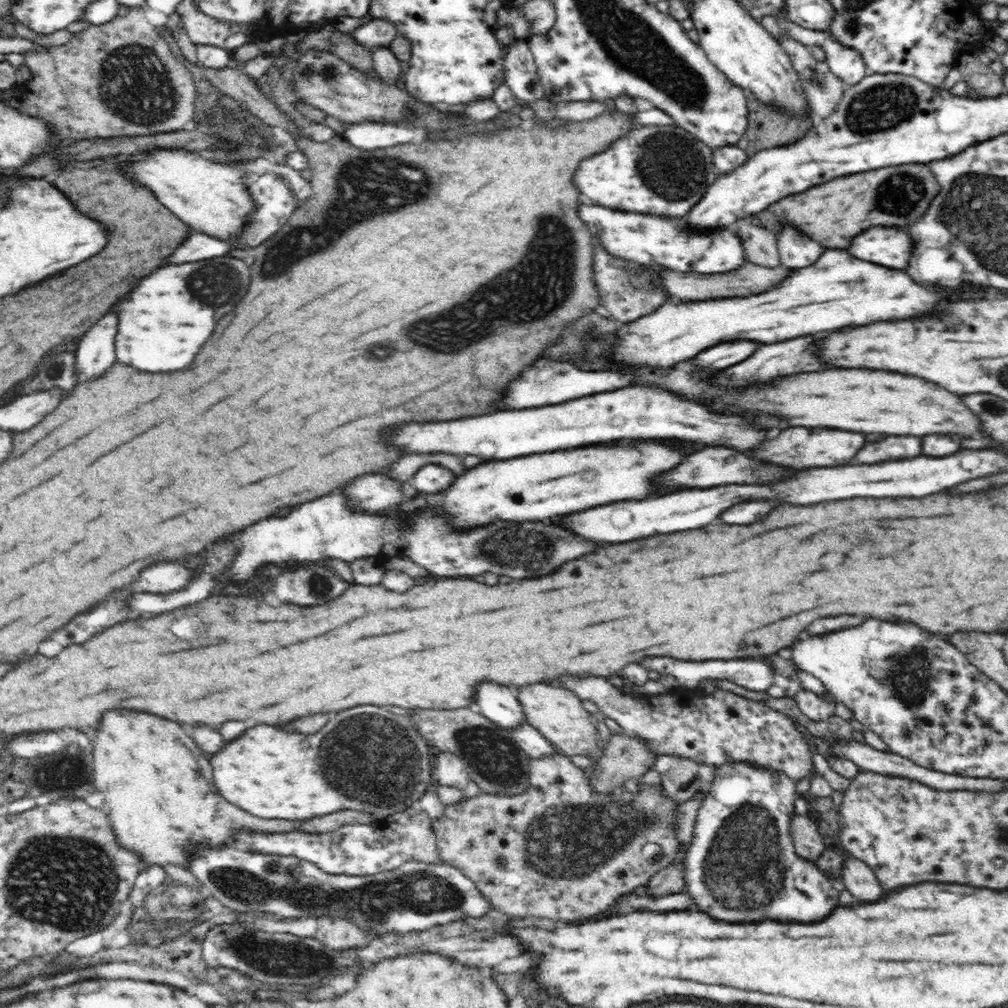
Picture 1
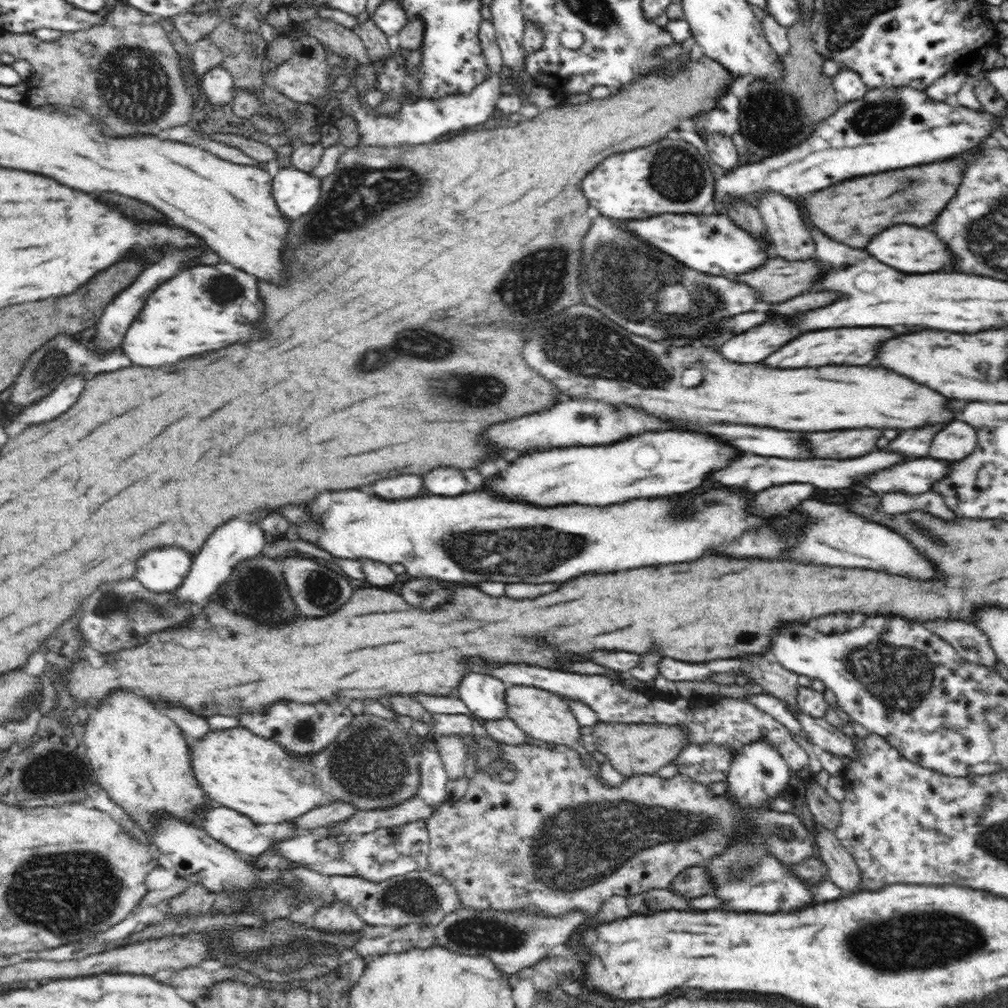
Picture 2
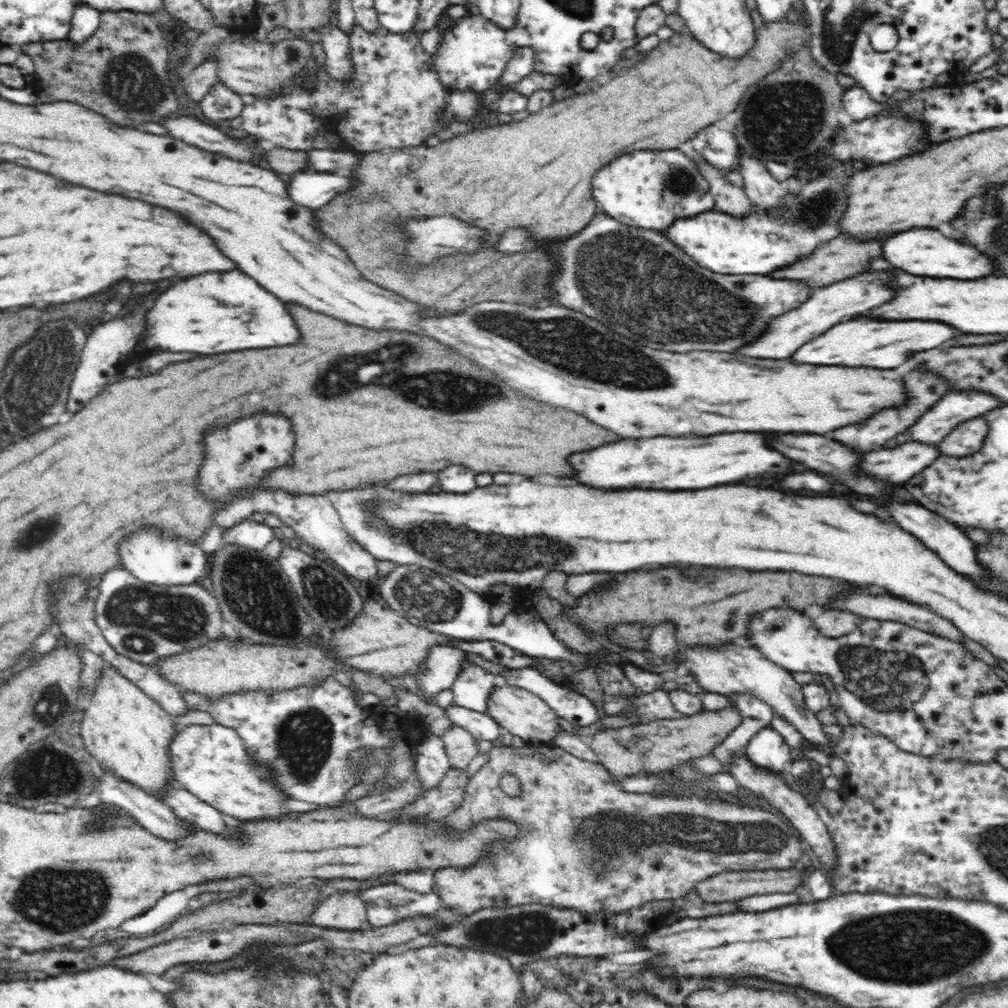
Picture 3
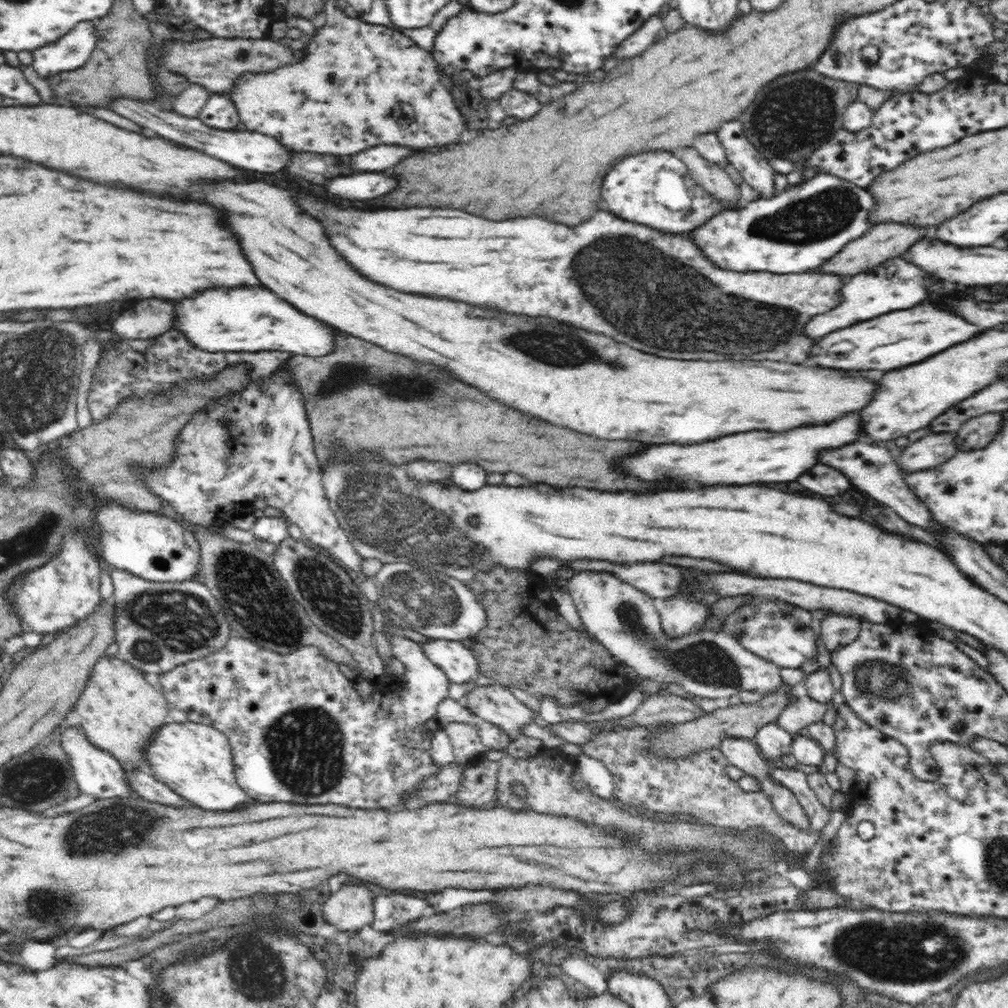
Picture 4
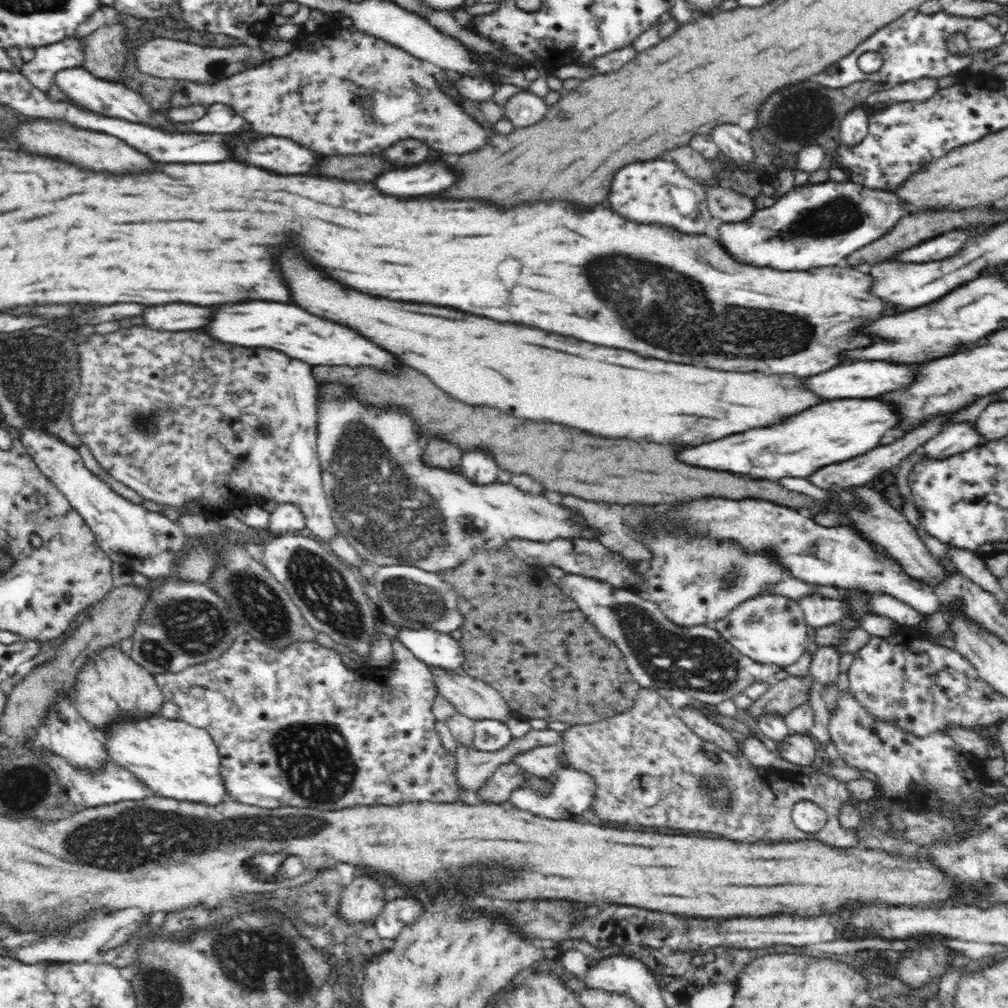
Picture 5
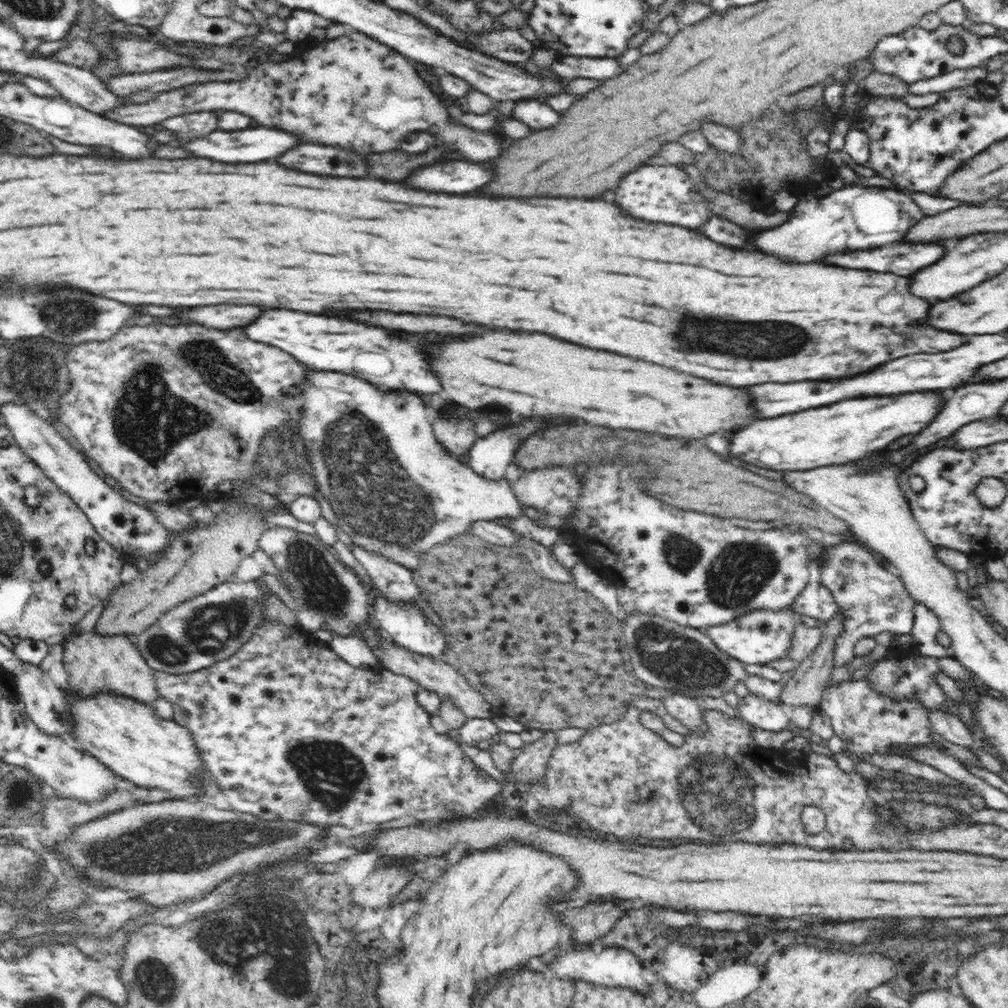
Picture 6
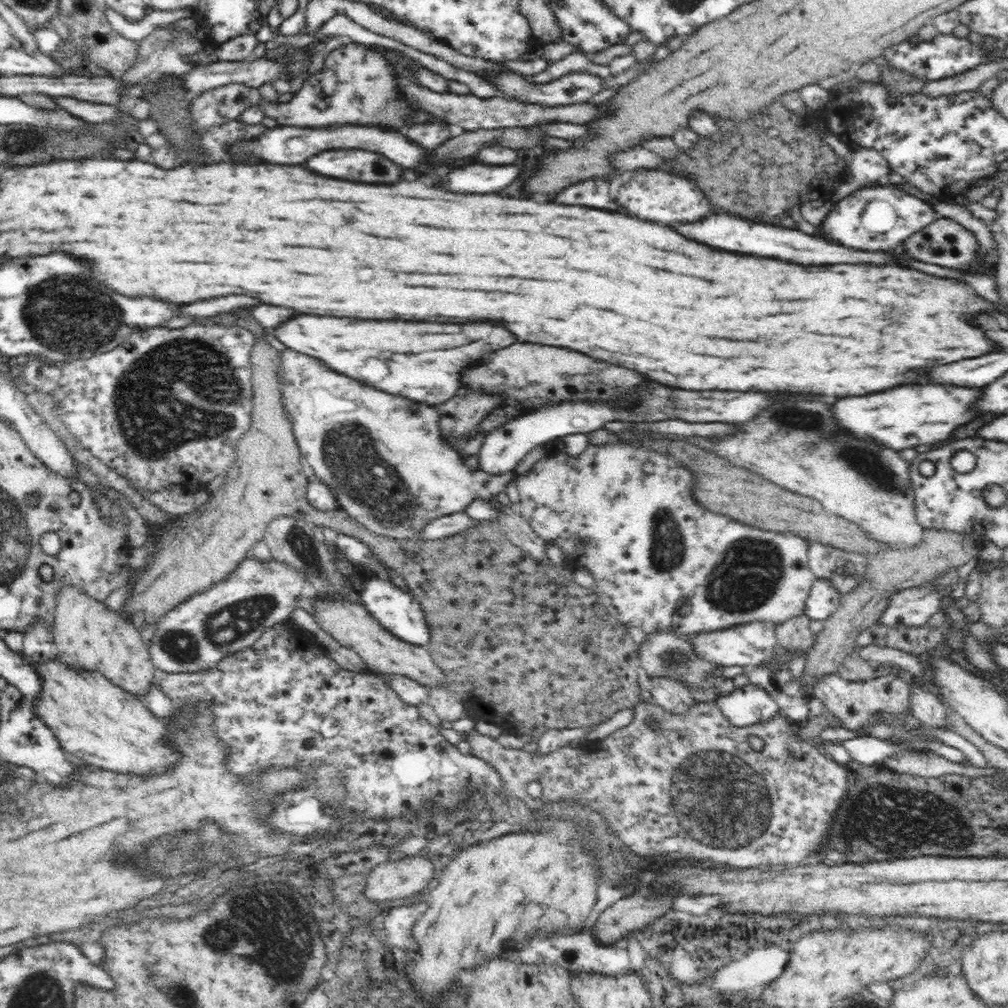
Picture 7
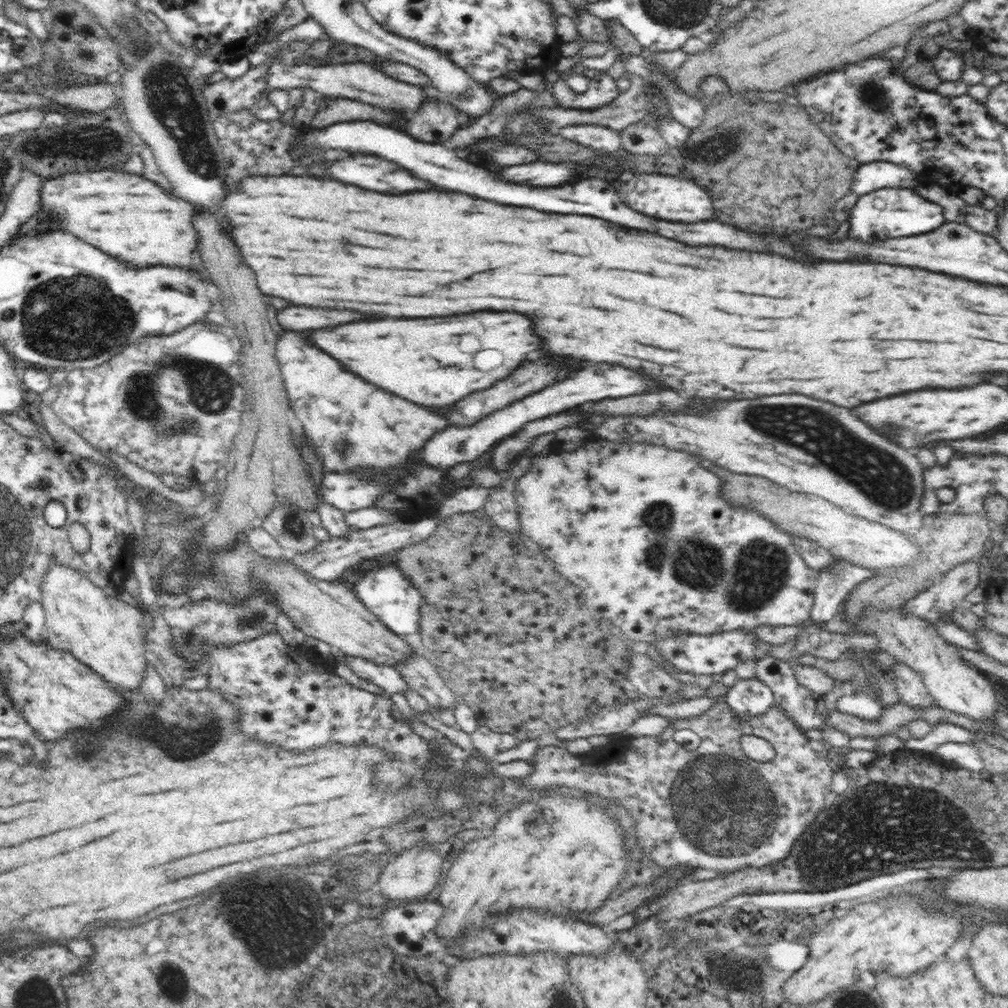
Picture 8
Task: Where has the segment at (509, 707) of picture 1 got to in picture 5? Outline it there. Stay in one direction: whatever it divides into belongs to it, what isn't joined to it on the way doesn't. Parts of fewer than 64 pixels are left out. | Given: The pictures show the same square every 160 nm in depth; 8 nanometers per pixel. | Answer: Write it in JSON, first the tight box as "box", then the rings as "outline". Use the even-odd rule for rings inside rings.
{"box":[397,627,463,672],"outline":[[[400,627],[397,638],[416,658],[428,666],[449,672],[463,672],[462,646],[450,634],[429,627],[418,630]]]}

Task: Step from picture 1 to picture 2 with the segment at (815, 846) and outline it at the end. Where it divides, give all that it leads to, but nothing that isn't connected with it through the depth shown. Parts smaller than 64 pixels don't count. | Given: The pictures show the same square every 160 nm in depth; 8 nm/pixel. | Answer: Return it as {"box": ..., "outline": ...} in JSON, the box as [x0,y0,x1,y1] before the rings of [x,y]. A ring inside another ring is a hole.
{"box":[427,743,814,916],"outline":[[[504,743],[502,746],[501,759],[493,760],[486,768],[477,770],[477,774],[473,779],[469,780],[468,790],[466,794],[457,801],[446,800],[438,808],[434,814],[427,820],[427,829],[430,835],[430,850],[429,850],[429,868],[428,871],[432,874],[443,875],[447,878],[458,893],[459,902],[462,903],[464,909],[486,910],[492,909],[497,911],[509,911],[516,909],[524,909],[530,913],[544,913],[548,916],[560,916],[570,911],[580,911],[586,916],[595,915],[611,896],[630,896],[646,893],[654,890],[669,890],[672,886],[672,880],[678,872],[686,870],[688,866],[664,866],[664,864],[688,864],[690,866],[704,866],[710,858],[726,852],[728,844],[732,842],[736,830],[757,830],[763,836],[765,848],[769,855],[779,860],[782,864],[793,865],[804,859],[810,859],[814,854],[814,839],[813,835],[802,825],[800,818],[792,812],[777,812],[766,809],[765,811],[738,811],[734,807],[734,801],[730,801],[728,797],[723,795],[716,795],[708,785],[700,784],[686,775],[676,775],[669,779],[662,779],[661,777],[650,774],[634,775],[627,777],[621,784],[614,787],[608,785],[607,782],[602,783],[598,778],[595,778],[590,771],[590,767],[585,766],[580,759],[580,754],[570,746],[556,745],[555,748],[540,748],[540,746],[530,746],[528,744],[520,744],[520,746],[512,746]],[[511,766],[514,771],[514,780],[504,782],[498,772],[502,772],[502,768]],[[658,848],[658,870],[664,872],[664,876],[658,876],[658,880],[654,880],[652,876],[652,866],[654,866],[654,850]]]}

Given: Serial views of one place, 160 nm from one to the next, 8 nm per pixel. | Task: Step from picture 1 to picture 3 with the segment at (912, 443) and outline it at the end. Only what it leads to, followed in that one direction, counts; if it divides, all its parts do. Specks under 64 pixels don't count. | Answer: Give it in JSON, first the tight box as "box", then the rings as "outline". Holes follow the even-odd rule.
{"box":[910,392,1004,444],"outline":[[[954,392],[954,394],[946,394],[938,404],[934,404],[934,408],[930,408],[930,412],[926,412],[918,424],[914,424],[914,428],[910,428],[910,434],[914,440],[918,442],[924,442],[924,444],[938,444],[942,442],[960,422],[964,420],[970,420],[970,418],[976,418],[976,416],[984,416],[986,412],[990,412],[998,406],[1004,404],[996,404],[998,400],[992,397],[992,395],[984,394],[984,392]]]}

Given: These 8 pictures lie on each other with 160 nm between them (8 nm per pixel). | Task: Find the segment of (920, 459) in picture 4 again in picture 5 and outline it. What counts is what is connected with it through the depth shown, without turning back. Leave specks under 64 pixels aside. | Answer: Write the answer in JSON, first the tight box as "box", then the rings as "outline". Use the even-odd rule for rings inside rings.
{"box":[924,422,982,459],"outline":[[[960,422],[946,426],[938,436],[924,444],[925,456],[931,459],[945,459],[966,452],[982,444],[982,435],[976,432],[972,422]]]}

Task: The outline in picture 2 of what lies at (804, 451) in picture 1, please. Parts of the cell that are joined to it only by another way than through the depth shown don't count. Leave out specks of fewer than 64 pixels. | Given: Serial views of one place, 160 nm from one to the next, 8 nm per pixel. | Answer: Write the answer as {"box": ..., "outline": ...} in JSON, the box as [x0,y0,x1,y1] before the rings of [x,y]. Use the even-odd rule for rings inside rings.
{"box":[806,428,882,458],"outline":[[[862,428],[862,430],[850,430],[850,432],[814,432],[814,434],[806,434],[808,436],[808,444],[814,452],[816,458],[858,458],[864,456],[866,452],[872,452],[876,448],[878,438],[882,438],[882,430],[880,428]]]}

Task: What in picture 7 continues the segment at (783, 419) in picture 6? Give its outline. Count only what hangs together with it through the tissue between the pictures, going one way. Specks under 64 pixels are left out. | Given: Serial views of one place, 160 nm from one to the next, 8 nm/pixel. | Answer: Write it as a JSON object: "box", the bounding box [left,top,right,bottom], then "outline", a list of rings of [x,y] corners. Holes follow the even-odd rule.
{"box":[834,386,980,450],"outline":[[[900,386],[870,396],[854,396],[848,400],[838,400],[834,404],[834,416],[840,424],[858,438],[870,438],[886,448],[904,450],[922,444],[934,444],[946,440],[952,432],[970,420],[976,414],[976,402],[980,398],[980,388],[962,388],[962,386]]]}

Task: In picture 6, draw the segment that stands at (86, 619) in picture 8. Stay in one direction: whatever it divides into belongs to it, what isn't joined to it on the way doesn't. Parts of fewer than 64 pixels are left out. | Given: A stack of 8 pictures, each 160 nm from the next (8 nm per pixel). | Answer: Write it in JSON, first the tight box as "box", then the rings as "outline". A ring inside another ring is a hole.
{"box":[63,631,159,704],"outline":[[[94,631],[78,635],[70,633],[63,642],[63,668],[68,674],[73,692],[78,693],[80,697],[97,695],[100,691],[110,691],[114,695],[122,695],[146,704],[154,702],[159,697],[155,684],[155,670],[150,668],[146,659],[142,658],[142,653],[128,640],[128,635],[104,636]]]}

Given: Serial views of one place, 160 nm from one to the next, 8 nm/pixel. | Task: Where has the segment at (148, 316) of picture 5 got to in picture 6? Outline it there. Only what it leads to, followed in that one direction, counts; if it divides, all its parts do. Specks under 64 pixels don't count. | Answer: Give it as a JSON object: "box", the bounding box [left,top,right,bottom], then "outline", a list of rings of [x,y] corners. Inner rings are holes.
{"box":[178,304,262,328],"outline":[[[220,304],[220,306],[202,306],[184,310],[178,318],[192,324],[202,324],[208,328],[234,328],[234,326],[248,326],[252,324],[262,310],[258,306],[232,306],[232,304]]]}

